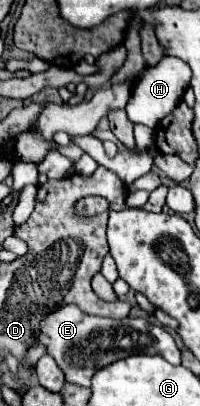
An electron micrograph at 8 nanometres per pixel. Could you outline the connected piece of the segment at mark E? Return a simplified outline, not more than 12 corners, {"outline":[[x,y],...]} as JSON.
{"outline":[[64,305],[38,343],[90,387],[94,371],[128,355],[182,361],[174,337],[146,319],[90,317]]}

